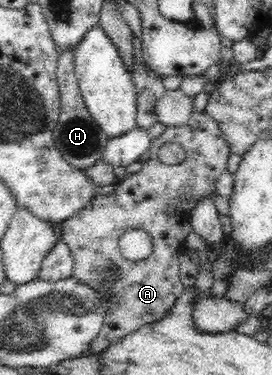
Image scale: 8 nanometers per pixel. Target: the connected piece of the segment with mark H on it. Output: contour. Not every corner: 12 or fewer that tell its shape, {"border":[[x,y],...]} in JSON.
{"border":[[73,48],[57,60],[61,114],[54,144],[81,170],[110,136],[94,120],[75,74]]}

